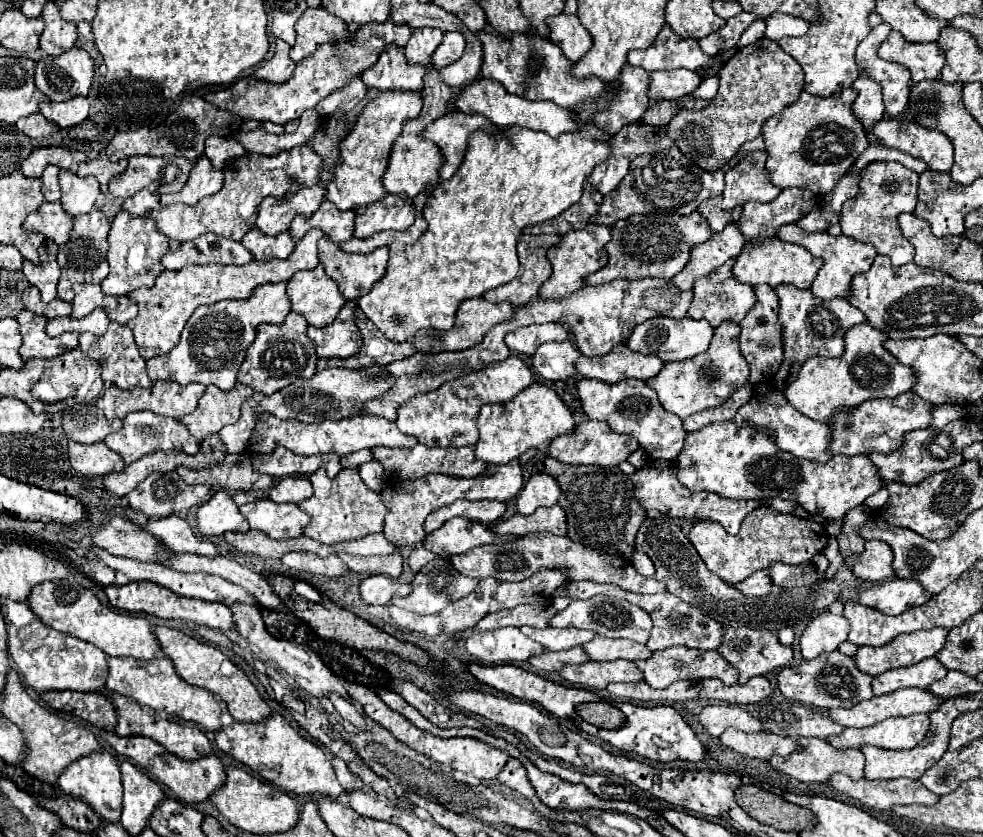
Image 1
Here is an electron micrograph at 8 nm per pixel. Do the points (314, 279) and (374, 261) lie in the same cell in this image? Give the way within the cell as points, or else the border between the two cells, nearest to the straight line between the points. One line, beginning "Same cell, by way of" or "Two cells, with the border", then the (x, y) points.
Two cells, with the border (320, 263), (323, 265), (323, 268), (325, 269), (327, 276), (330, 276), (338, 284), (339, 290), (341, 291), (341, 294), (345, 297), (346, 301)

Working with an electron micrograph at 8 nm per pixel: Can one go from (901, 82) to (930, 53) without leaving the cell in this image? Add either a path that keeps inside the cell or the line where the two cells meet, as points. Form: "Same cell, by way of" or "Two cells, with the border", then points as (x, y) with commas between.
Two cells, with the border (892, 30), (890, 36), (881, 44), (878, 55), (885, 60), (898, 62), (906, 66), (911, 73), (912, 83)

